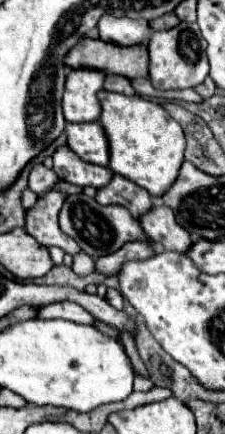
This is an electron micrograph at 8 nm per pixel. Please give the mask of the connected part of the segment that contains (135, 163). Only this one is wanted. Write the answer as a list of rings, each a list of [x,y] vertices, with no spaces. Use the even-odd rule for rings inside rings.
[[[101,90],[99,102],[103,106],[99,122],[109,136],[109,168],[127,180],[133,180],[151,196],[163,196],[165,188],[175,184],[183,164],[185,136],[181,124],[177,124],[163,110],[163,106],[149,102],[137,94],[125,96]]]

